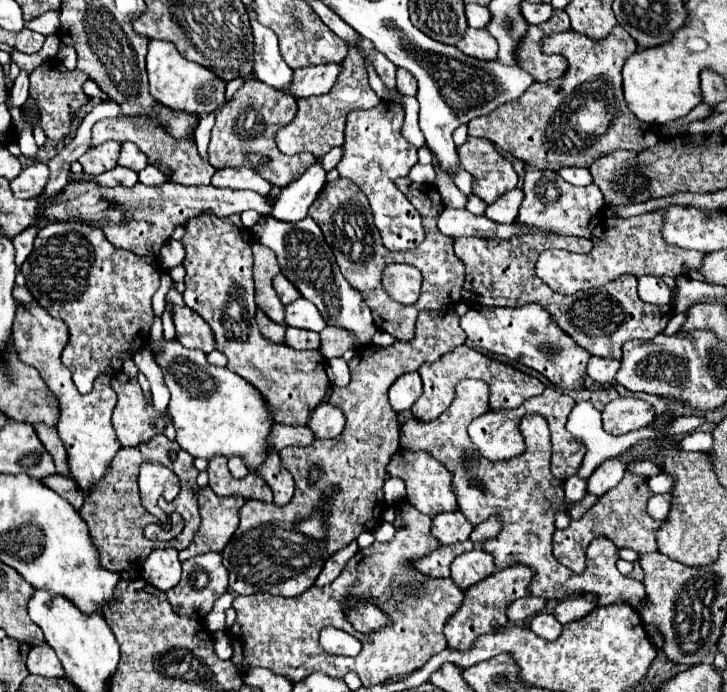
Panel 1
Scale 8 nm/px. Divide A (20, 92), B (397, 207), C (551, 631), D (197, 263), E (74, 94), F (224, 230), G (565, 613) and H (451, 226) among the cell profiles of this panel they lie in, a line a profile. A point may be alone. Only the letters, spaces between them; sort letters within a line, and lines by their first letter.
A
B
C
D F
E
G
H

